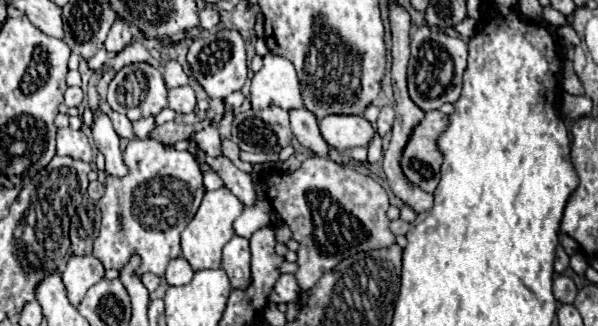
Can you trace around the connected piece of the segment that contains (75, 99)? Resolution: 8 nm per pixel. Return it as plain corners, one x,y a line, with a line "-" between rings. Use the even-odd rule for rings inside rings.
78,86
68,88
66,94
64,94
64,104
66,104
66,106
80,106
82,100
84,100
84,92
82,92
82,88
78,88

